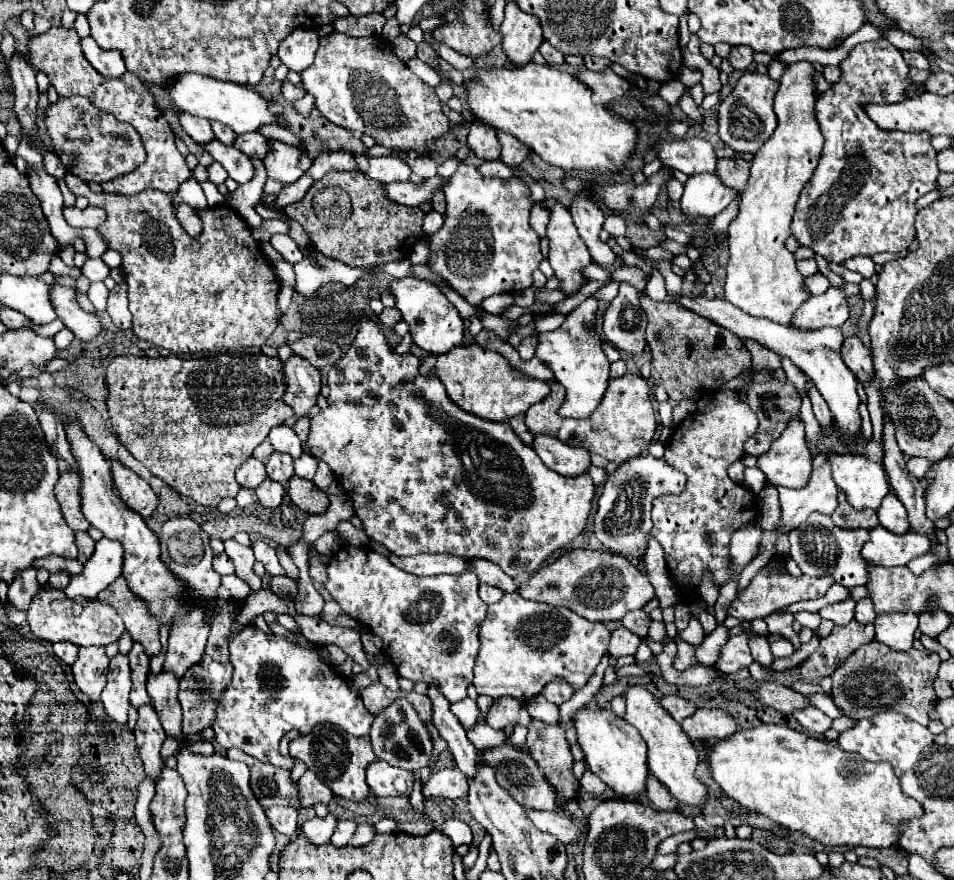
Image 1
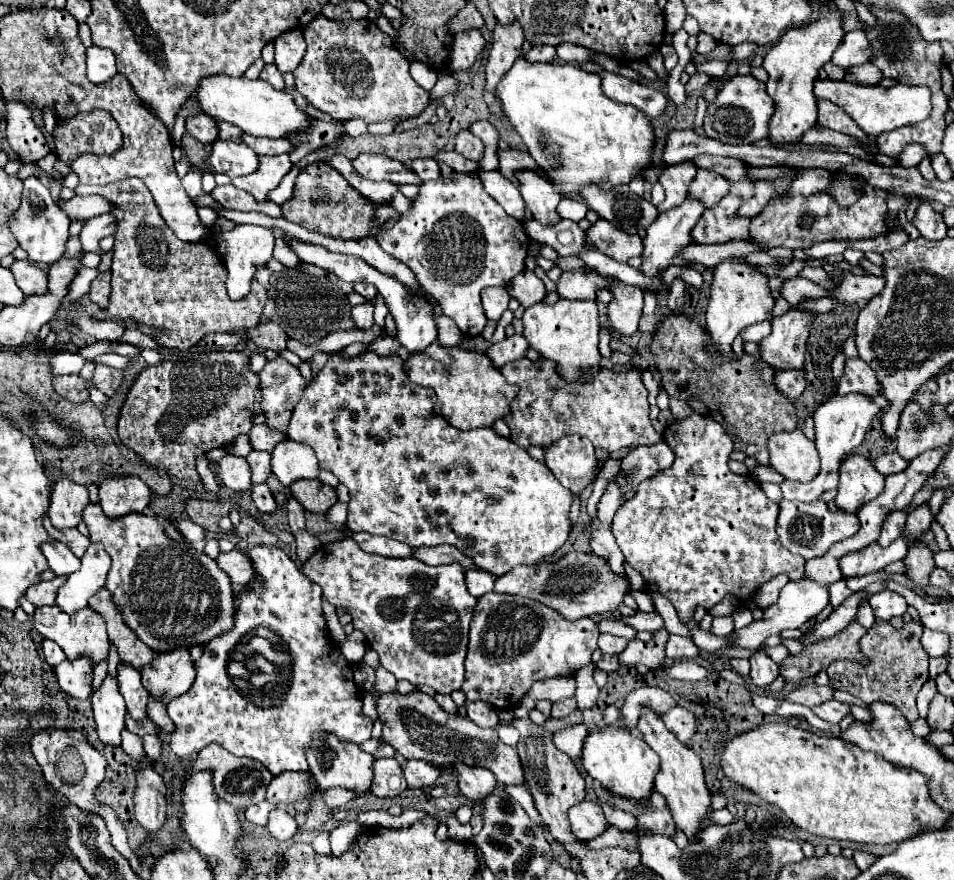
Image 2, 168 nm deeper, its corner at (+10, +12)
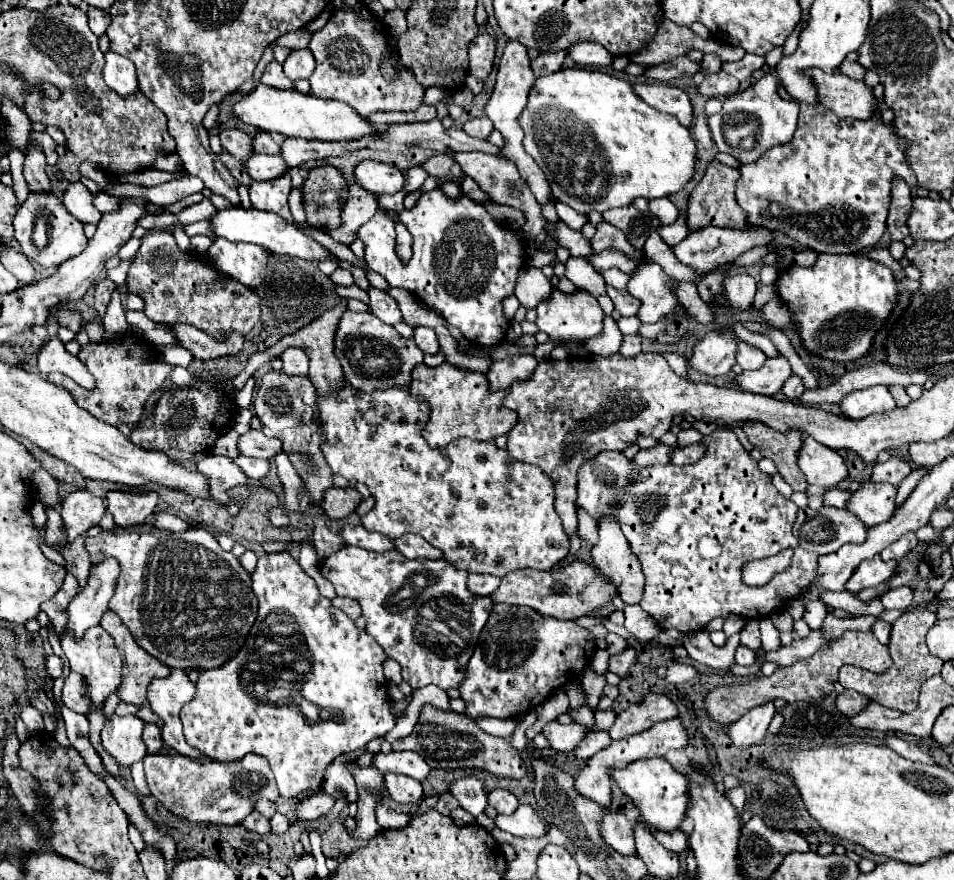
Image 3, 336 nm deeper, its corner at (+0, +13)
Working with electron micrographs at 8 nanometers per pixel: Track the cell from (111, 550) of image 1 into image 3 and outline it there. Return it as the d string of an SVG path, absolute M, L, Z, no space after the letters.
M107 558L91 566L87 586L83 586L71 600L71 606L67 606L67 628L71 628L77 638L81 638L87 628L101 622L115 590L115 578L119 578L119 562L115 558Z

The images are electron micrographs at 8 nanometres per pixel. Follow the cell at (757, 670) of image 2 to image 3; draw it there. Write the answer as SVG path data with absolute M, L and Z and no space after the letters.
M773 702L759 704L755 708L751 708L747 714L743 714L737 722L729 724L729 736L731 736L733 744L739 748L761 744L775 712L777 710L775 710Z

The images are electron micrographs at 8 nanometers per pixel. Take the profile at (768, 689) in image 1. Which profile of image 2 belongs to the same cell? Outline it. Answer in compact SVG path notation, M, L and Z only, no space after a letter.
M811 683L811 685L801 685L801 687L797 687L797 689L787 691L785 697L787 697L789 701L795 701L795 703L801 703L801 705L807 705L807 707L817 707L817 705L833 699L833 687L831 687L831 685L819 687L819 685L815 685L815 683Z

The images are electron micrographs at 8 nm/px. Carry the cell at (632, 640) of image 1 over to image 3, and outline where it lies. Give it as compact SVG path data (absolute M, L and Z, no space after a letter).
M607 634L607 650L609 650L609 654L613 652L613 654L619 654L619 652L623 652L625 648L627 648L627 640L625 638L621 638L621 636L617 636L617 634Z

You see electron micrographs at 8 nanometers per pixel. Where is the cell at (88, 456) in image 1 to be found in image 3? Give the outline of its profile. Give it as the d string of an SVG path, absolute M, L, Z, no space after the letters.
M151 524L135 528L103 530L95 538L85 540L85 548L93 562L113 556L121 564L121 576L117 580L115 594L111 598L111 610L131 630L137 644L151 656L167 664L169 668L213 668L227 662L237 654L251 630L257 616L257 598L249 584L249 574L231 552L225 552L215 536L203 528L191 528L185 532L159 530Z

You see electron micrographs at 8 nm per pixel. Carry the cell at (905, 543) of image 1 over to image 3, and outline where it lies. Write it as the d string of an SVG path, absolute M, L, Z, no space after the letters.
M873 556L871 560L863 560L863 564L859 564L859 568L855 568L853 576L847 580L847 590L849 592L859 592L861 588L869 588L869 586L877 586L881 582L885 582L891 572L895 570L897 562L889 560L883 562L881 556Z

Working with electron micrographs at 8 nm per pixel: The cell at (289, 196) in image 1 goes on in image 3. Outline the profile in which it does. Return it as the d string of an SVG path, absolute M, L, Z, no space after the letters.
M293 188L291 196L289 196L289 206L291 206L291 214L297 222L305 222L305 210L303 210L303 202L301 202L301 190Z

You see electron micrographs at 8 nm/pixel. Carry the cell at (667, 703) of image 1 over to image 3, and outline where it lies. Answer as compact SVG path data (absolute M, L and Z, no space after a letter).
M647 694L641 702L631 704L627 710L617 714L615 724L609 728L613 740L623 740L631 734L651 728L655 722L675 718L679 714L675 702L665 694Z

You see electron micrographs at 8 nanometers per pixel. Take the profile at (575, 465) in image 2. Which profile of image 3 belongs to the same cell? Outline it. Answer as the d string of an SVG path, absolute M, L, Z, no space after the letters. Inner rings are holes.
M719 426L715 432L703 436L705 454L699 462L691 466L657 464L643 468L635 474L635 482L629 488L631 462L621 452L599 452L583 462L577 472L577 506L585 508L593 518L615 512L625 538L631 544L633 554L641 562L645 574L643 600L639 602L661 628L677 628L685 634L703 630L713 618L737 614L741 618L765 618L779 604L787 604L799 592L803 592L815 578L817 556L799 548L799 542L791 534L793 520L797 516L797 506L783 498L771 484L771 476L757 468L757 462L745 452L737 436ZM793 548L791 566L769 580L769 586L753 588L745 586L741 580L741 570L747 562L761 560L777 554L779 550Z

